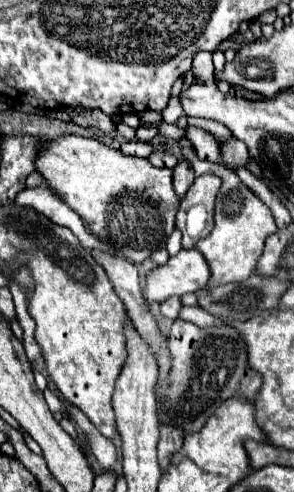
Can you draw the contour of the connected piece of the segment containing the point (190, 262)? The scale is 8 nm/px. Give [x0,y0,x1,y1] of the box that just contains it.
[146,250,210,302]

